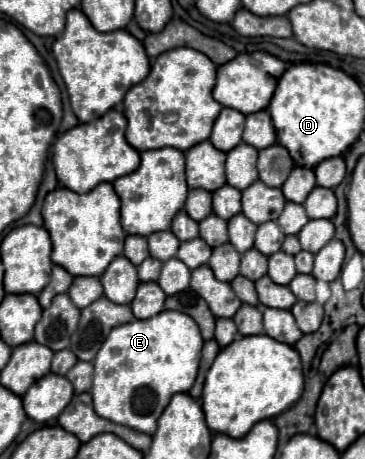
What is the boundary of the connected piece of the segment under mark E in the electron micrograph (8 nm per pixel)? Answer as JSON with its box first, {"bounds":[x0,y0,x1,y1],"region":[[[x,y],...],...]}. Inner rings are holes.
{"bounds":[90,310,204,434],"region":[[[162,310],[152,318],[132,320],[112,328],[94,358],[94,384],[90,394],[96,414],[132,430],[154,434],[156,422],[172,394],[192,388],[202,344],[204,340],[196,322],[176,310]]]}

